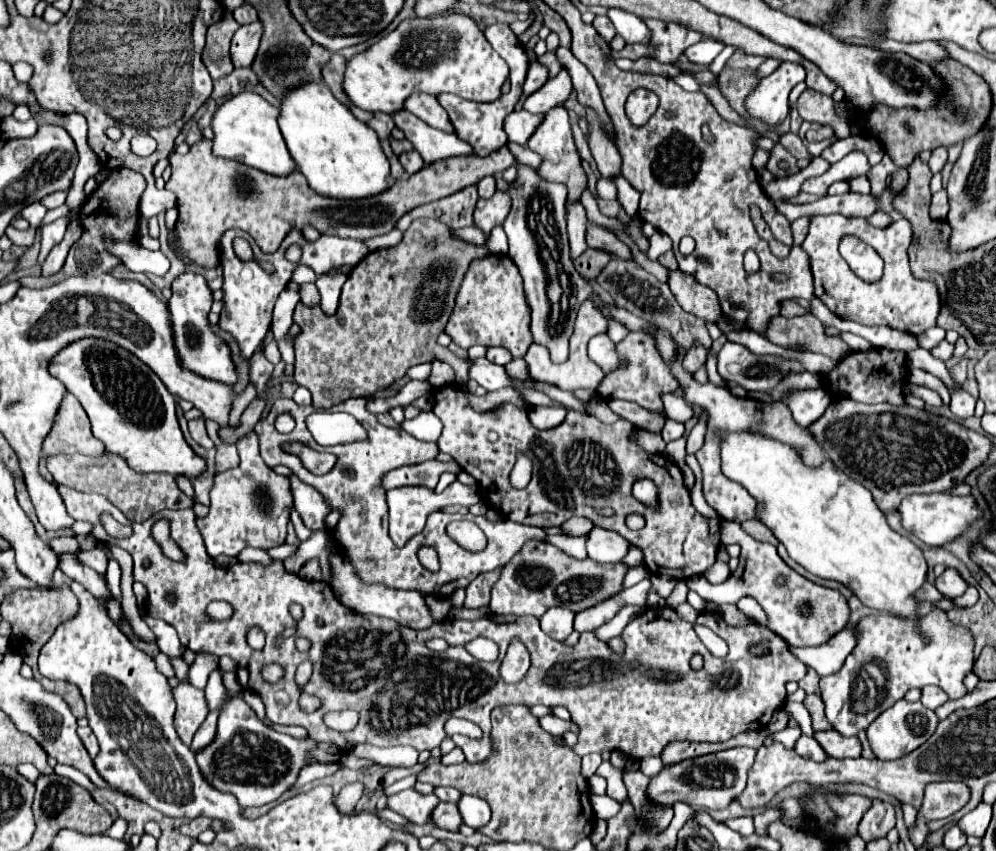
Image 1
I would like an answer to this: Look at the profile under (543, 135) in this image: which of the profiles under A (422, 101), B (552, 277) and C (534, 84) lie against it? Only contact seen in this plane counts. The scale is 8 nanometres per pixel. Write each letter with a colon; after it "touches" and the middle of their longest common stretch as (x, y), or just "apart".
A: apart
B: touches (554, 182)
C: apart

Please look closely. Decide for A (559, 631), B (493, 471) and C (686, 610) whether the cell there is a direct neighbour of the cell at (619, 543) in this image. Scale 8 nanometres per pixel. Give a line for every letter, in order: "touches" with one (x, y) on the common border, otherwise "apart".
A: apart
B: touches (614, 531)
C: apart

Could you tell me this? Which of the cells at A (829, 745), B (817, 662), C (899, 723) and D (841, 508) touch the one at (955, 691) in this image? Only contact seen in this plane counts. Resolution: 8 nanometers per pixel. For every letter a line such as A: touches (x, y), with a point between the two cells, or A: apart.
A: touches (842, 735)
B: touches (846, 656)
C: touches (882, 712)
D: touches (896, 614)

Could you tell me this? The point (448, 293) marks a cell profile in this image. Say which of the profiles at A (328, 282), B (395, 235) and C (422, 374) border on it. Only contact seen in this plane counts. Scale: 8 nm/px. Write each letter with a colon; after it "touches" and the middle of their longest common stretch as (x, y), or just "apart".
A: touches (338, 300)
B: touches (389, 246)
C: touches (417, 364)

